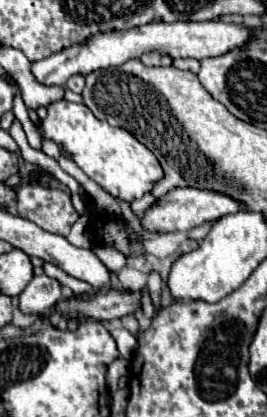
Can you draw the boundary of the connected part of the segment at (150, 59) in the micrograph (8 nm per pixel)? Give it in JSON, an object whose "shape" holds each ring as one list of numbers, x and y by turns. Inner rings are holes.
{"shape":[[149,52,145,56,139,58,145,66,171,66,171,58,169,56,159,56,155,52]]}

